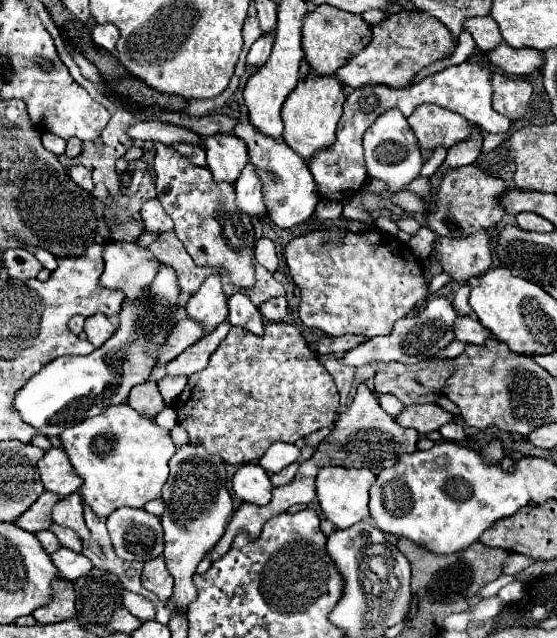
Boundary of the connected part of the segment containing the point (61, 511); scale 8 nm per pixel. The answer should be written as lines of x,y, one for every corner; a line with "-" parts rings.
72,493
70,497
64,497
54,505
52,521
76,531
82,541
88,541
88,537
90,537
90,531
82,517
82,497
78,493

